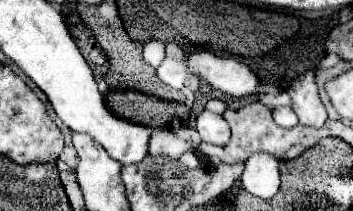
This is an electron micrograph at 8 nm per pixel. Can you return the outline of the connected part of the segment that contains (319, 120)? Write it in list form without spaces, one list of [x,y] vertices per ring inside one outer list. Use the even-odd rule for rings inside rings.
[[[312,69],[304,71],[302,75],[298,75],[292,85],[288,87],[288,93],[294,101],[294,113],[300,119],[300,125],[306,127],[322,127],[328,119],[324,103],[318,95],[318,85],[316,85],[316,73]]]

